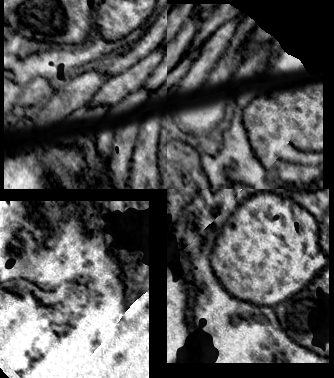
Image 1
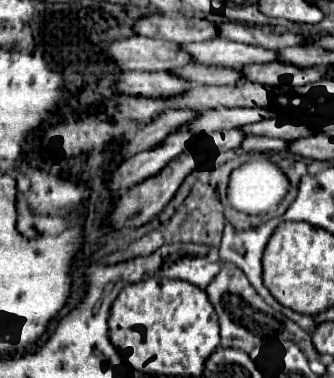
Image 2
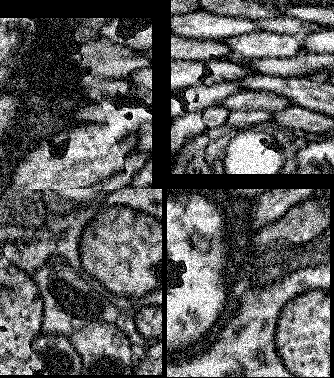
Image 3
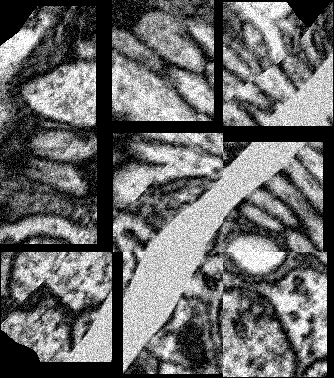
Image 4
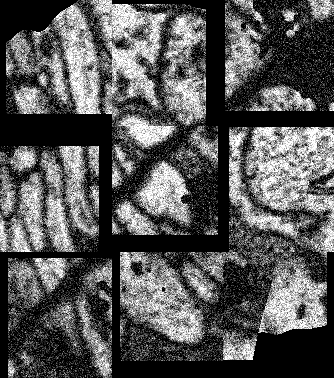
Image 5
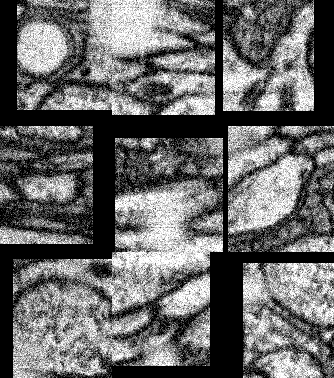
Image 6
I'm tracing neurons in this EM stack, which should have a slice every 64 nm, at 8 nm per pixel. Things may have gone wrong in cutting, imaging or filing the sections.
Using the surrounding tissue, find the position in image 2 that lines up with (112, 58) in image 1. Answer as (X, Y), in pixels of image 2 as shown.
(253, 27)

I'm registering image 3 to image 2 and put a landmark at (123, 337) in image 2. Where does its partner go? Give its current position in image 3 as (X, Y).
(290, 348)

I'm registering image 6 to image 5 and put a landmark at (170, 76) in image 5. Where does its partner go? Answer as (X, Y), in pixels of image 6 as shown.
(101, 96)

